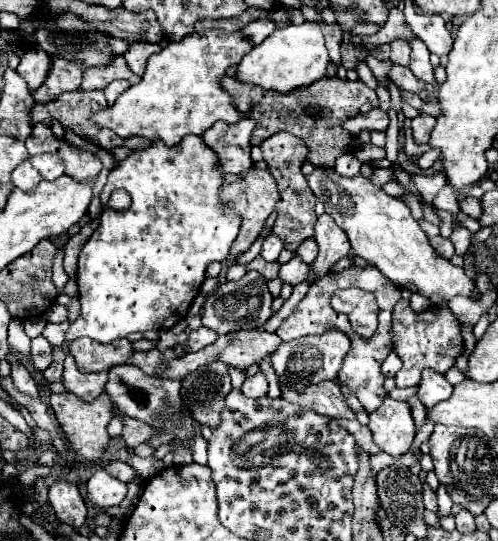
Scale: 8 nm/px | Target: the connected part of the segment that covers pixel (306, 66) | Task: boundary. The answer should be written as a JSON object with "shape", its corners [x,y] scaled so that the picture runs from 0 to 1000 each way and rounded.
{"shape":[[[614,37],[602,48],[590,48],[590,44],[562,48],[526,81],[510,85],[506,96],[498,96],[478,118],[474,144],[486,152],[518,155],[534,166],[558,166],[574,174],[590,163],[618,159],[631,148],[651,144],[659,118],[663,118],[663,100],[659,100],[659,89],[651,85],[647,52],[639,41]]]}

